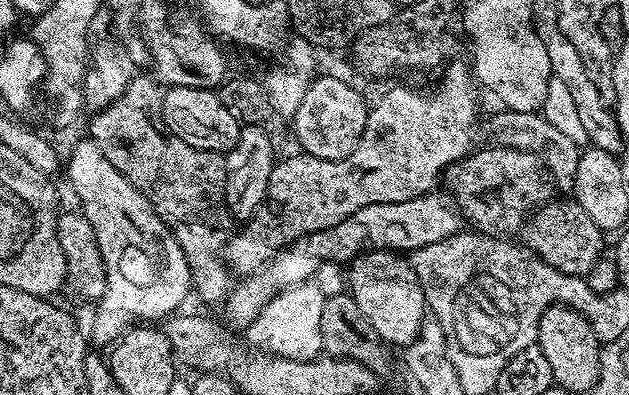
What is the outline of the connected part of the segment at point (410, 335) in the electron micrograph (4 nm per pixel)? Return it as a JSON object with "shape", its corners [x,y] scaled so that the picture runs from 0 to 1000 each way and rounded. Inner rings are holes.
{"shape":[[[596,630],[568,646],[552,684],[552,734],[564,770],[571,770],[571,790],[583,800],[590,830],[596,830],[620,878],[647,878],[669,846],[669,823],[679,810],[676,742],[649,651]]]}

